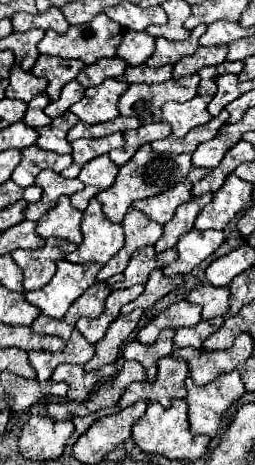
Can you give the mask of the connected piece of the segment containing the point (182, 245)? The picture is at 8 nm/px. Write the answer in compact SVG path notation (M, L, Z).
M191 228L185 232L179 242L177 242L177 252L179 258L163 268L165 276L175 276L175 274L187 274L191 272L197 264L201 264L209 254L213 254L223 242L223 232L219 230L197 230Z

